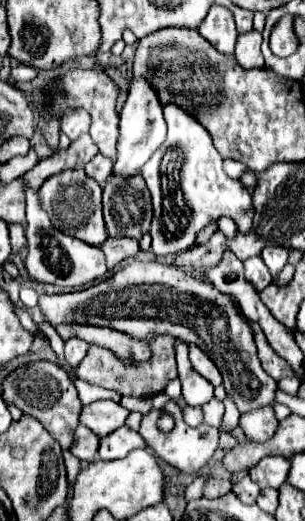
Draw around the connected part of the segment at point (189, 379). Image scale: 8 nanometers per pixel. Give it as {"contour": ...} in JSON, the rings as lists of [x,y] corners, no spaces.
{"contour":[[[177,342],[175,344],[175,358],[179,366],[179,380],[183,384],[183,398],[189,406],[203,406],[213,398],[213,386],[205,382],[203,376],[199,376],[187,358],[187,344]]]}

